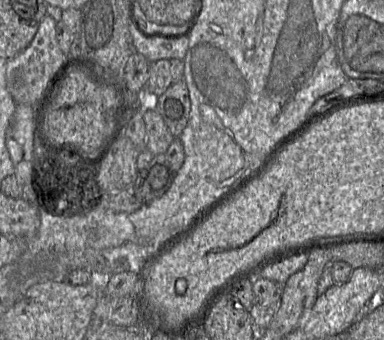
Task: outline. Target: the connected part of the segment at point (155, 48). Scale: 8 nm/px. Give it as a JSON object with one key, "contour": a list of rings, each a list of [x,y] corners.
{"contour":[[[130,23],[130,31],[135,51],[143,55],[150,63],[161,59],[183,60],[188,50],[188,36],[170,37],[163,34],[144,36]]]}

